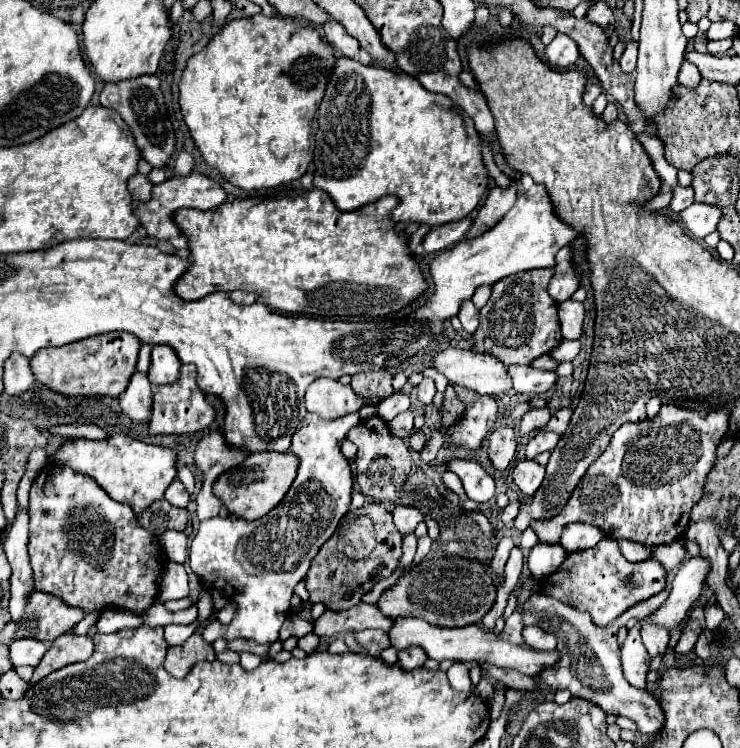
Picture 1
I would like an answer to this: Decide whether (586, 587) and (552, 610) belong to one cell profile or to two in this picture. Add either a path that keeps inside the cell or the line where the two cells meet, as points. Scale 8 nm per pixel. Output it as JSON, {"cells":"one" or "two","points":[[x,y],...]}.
{"cells":"two","points":[[543,581],[543,591],[548,596],[561,600],[561,603],[568,603],[582,612],[589,612],[593,623],[600,626]]}

